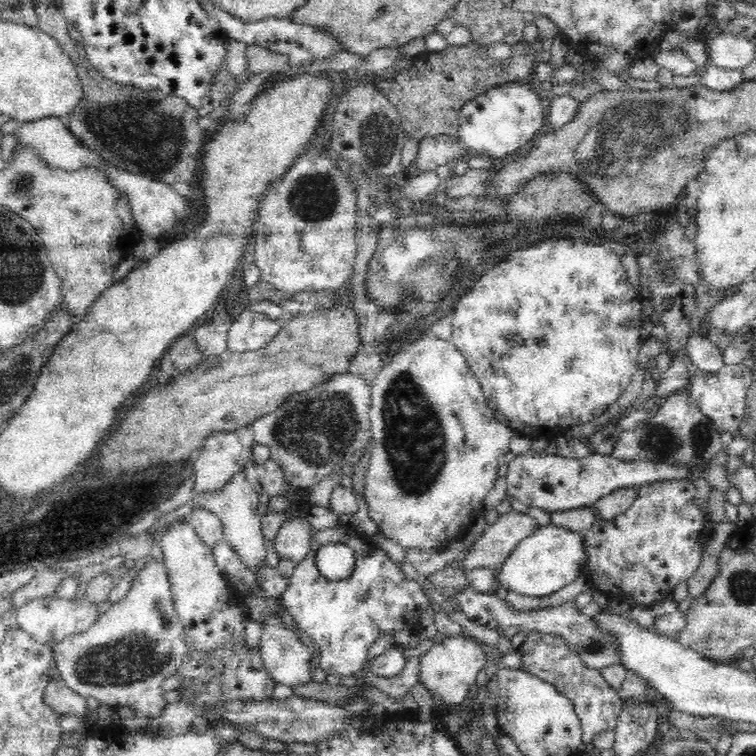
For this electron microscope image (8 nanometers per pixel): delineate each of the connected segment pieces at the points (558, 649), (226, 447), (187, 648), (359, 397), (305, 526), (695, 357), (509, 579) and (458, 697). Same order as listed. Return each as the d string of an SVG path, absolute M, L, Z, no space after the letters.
M530 631L525 642L516 652L522 655L520 670L552 683L560 694L574 703L576 714L582 723L584 743L591 743L596 734L603 730L615 730L624 708L624 700L604 678L602 671L586 667L582 658L573 653L561 637L540 631Z
M217 431L202 440L200 454L194 462L194 488L193 492L214 492L224 482L228 482L234 474L244 470L246 460L242 457L244 446L242 439L236 431Z
M152 560L149 564L144 565L143 569L136 574L135 578L132 580L132 588L128 588L130 591L116 603L112 603L112 606L98 617L98 621L95 626L84 633L79 633L76 635L68 636L64 638L62 642L58 643L53 649L53 658L56 661L57 669L59 674L64 679L64 682L70 689L74 690L74 693L84 697L84 699L93 697L101 704L116 704L118 706L129 706L135 713L135 716L140 718L156 718L159 717L165 708L166 698L164 694L166 692L162 691L162 682L168 678L168 676L179 674L179 670L186 668L186 664L190 662L192 654L196 654L196 649L186 631L184 631L184 623L182 623L181 616L176 610L176 601L172 592L172 586L168 582L168 570L164 567L164 564L160 560Z
M346 372L332 376L332 380L318 384L316 388L304 390L294 394L284 401L276 410L257 418L250 425L254 444L266 445L271 450L271 458L279 464L288 484L300 491L310 490L322 479L331 474L341 472L341 469L350 465L356 450L365 448L372 440L371 420L371 388L358 375Z
M296 517L284 522L270 544L276 549L280 559L298 564L306 558L306 553L310 550L312 535L307 517Z
M692 335L685 346L683 355L687 355L689 360L700 371L716 374L721 368L724 368L723 349L718 348L711 340L700 335Z
M539 526L532 536L525 538L508 555L496 571L497 590L516 592L524 596L541 597L554 594L574 582L585 566L586 551L582 534L554 526Z
M462 633L456 637L445 637L445 639L433 645L421 656L419 665L420 683L432 694L434 702L442 702L449 707L447 718L443 720L444 727L453 730L458 735L461 725L464 723L460 717L462 702L469 696L472 686L476 682L476 676L486 669L487 656L485 647L476 642L469 635Z

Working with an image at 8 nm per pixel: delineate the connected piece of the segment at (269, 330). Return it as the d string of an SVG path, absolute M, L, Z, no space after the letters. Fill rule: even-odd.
M242 311L227 332L227 349L243 353L264 348L280 328L278 319L272 319L266 313Z

